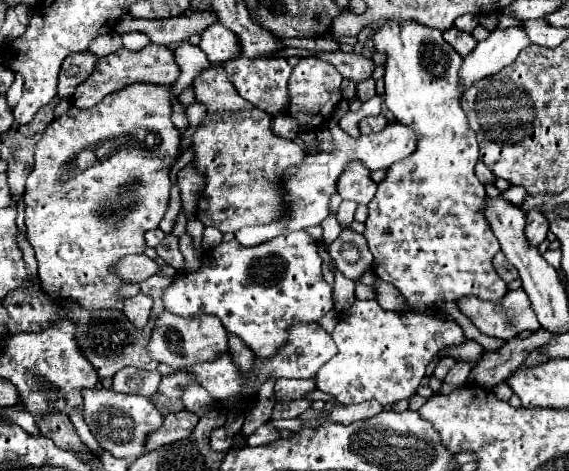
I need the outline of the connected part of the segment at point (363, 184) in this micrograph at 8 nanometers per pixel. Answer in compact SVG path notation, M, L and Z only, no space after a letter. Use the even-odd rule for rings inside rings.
M351 163L351 167L343 171L337 183L337 193L343 199L363 205L367 205L375 197L375 191L377 183L371 179L371 171L367 171L367 167L359 167L359 163Z

